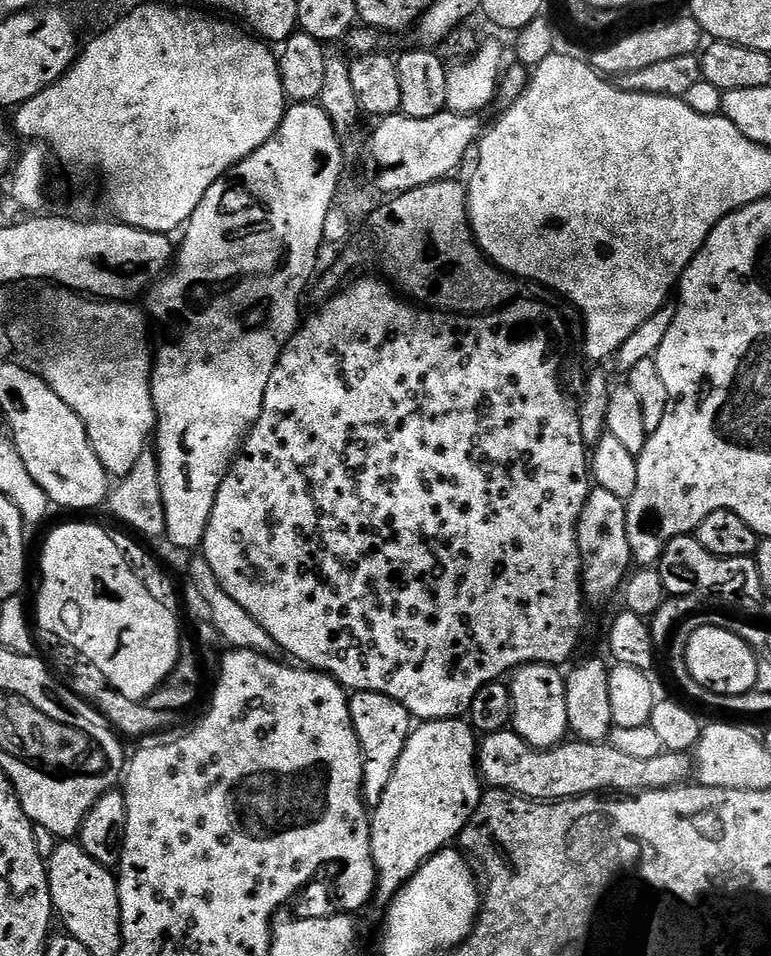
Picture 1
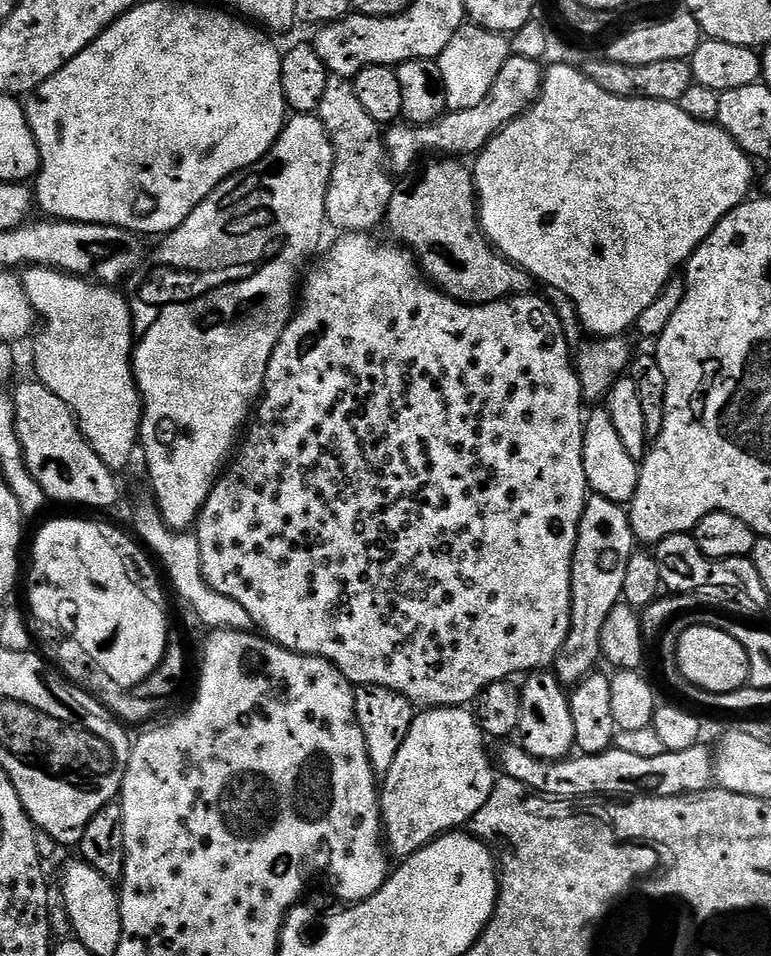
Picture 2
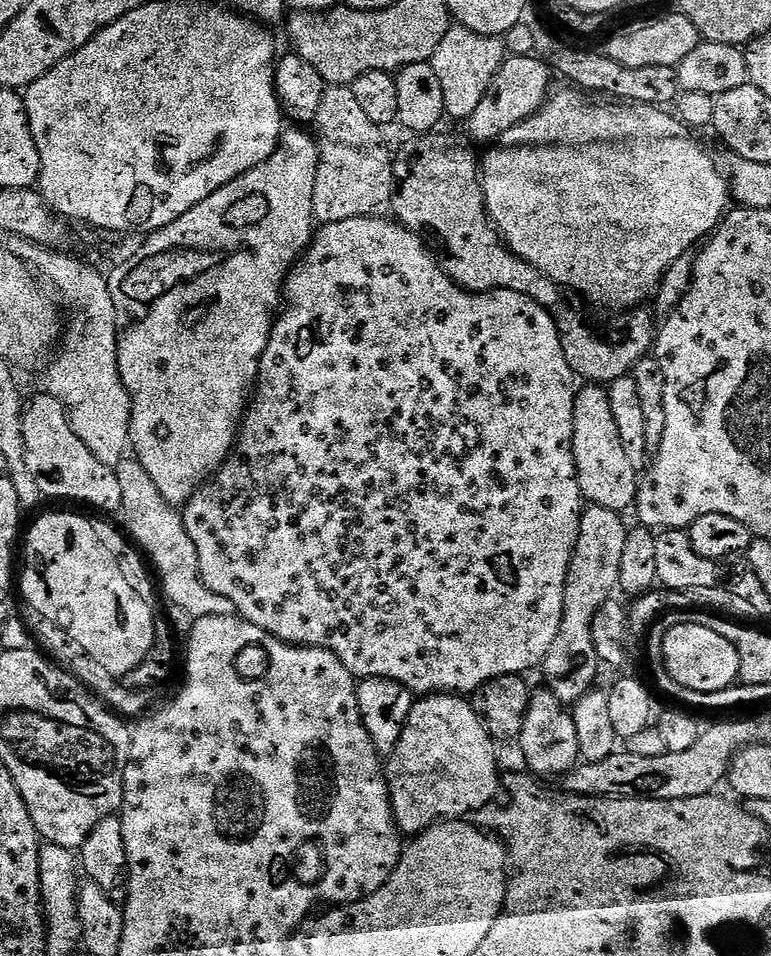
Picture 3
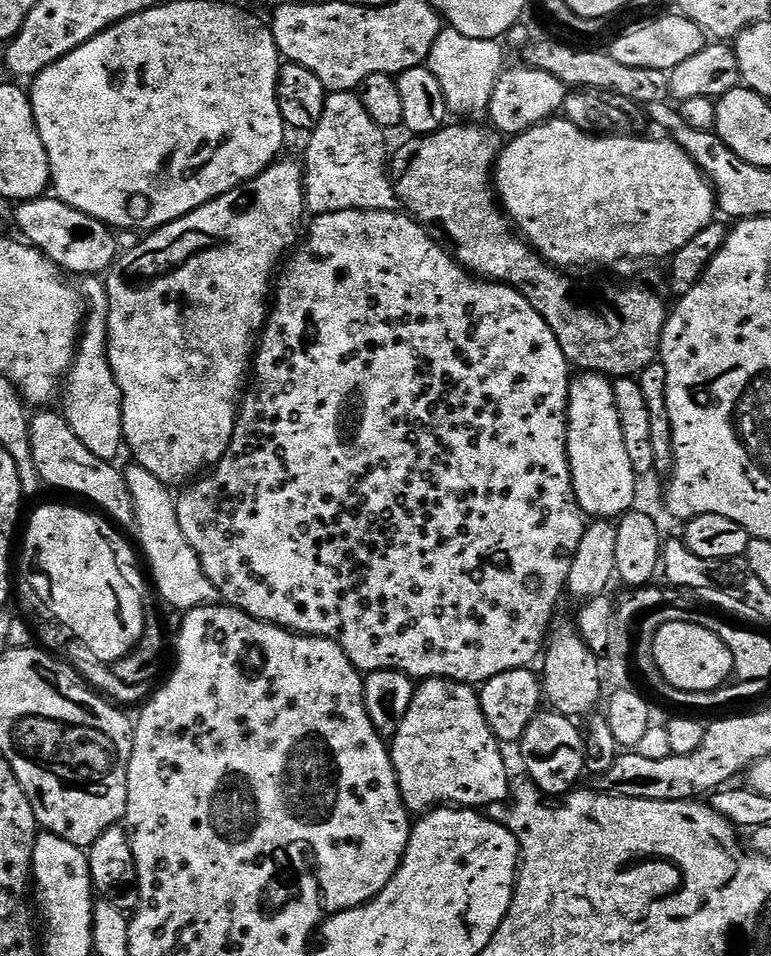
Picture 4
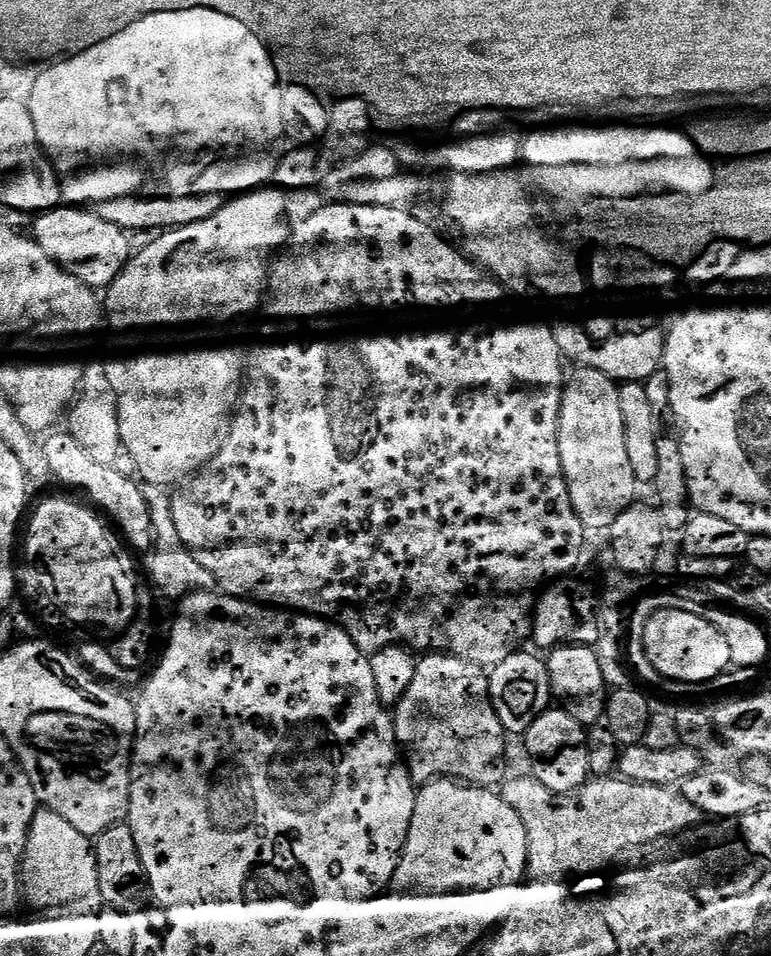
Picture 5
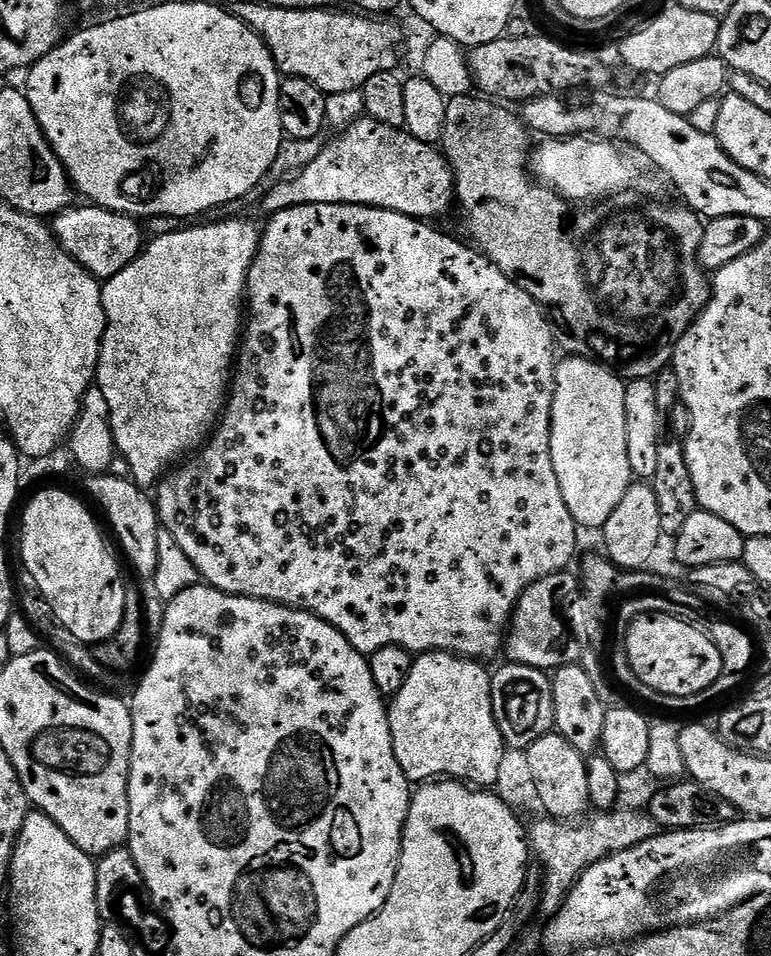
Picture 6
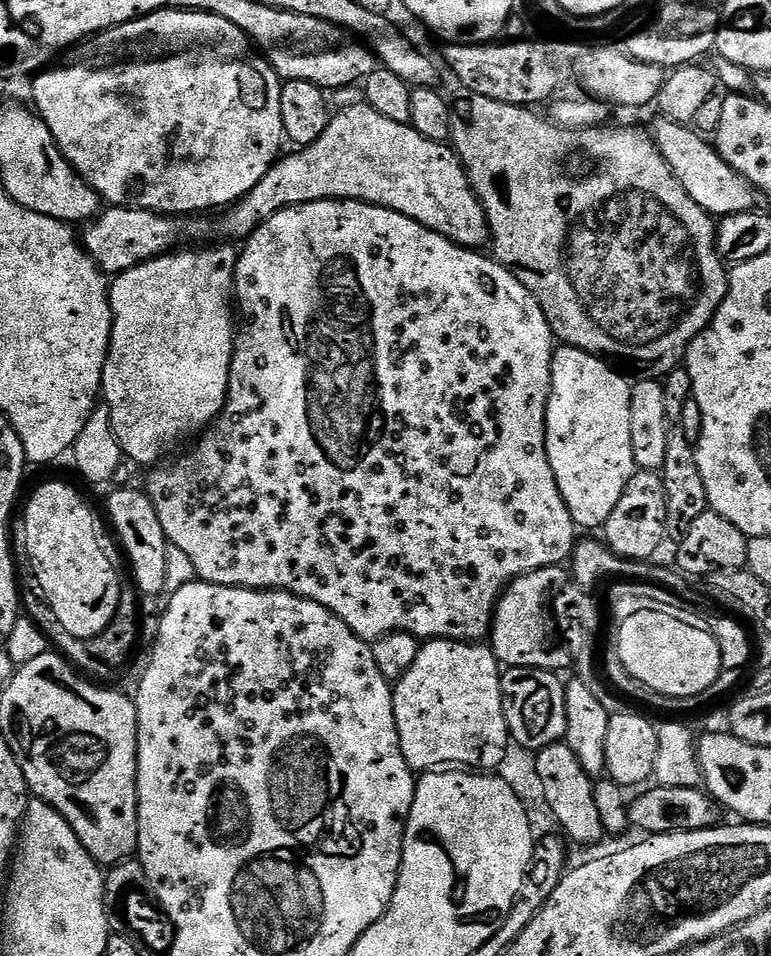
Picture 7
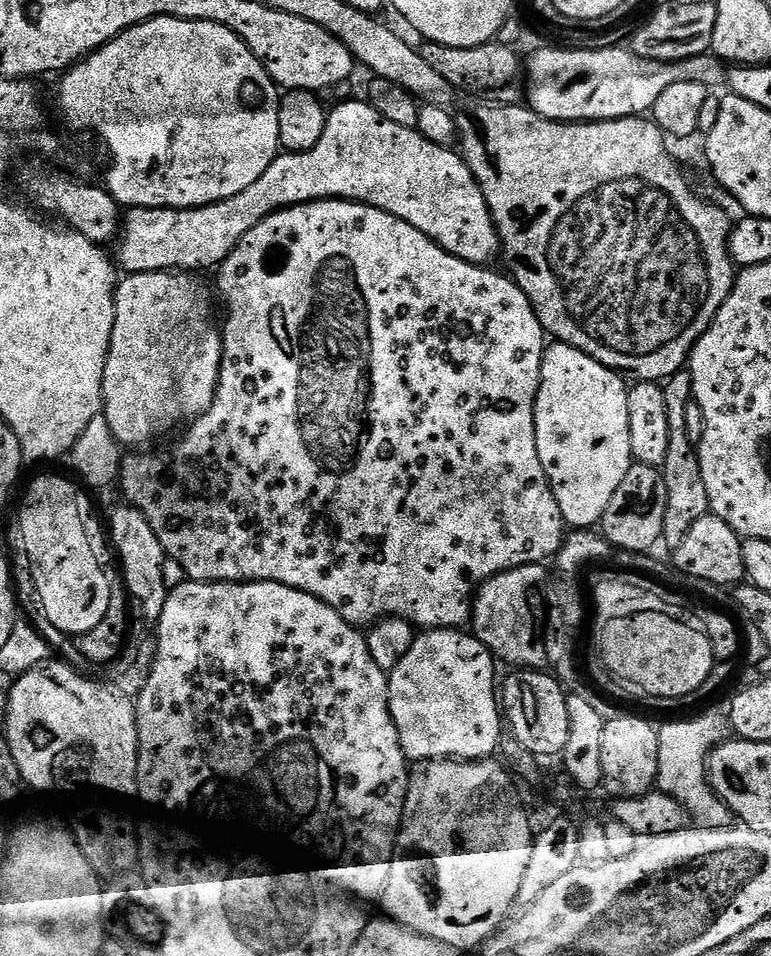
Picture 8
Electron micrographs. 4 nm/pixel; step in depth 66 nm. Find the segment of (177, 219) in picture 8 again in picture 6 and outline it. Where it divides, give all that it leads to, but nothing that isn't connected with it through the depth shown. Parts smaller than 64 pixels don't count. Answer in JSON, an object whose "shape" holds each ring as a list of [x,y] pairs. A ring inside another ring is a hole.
{"shape":[[[367,118],[352,121],[352,123],[349,124],[347,128],[343,129],[337,136],[340,137],[338,137],[337,140],[330,141],[329,144],[293,178],[293,180],[288,180],[285,184],[276,184],[265,194],[264,208],[268,211],[268,214],[275,214],[287,208],[293,208],[295,204],[361,204],[367,208],[385,208],[391,212],[401,212],[403,216],[414,216],[418,220],[432,222],[435,221],[435,216],[444,216],[448,212],[448,207],[453,207],[454,181],[452,179],[452,170],[448,166],[443,151],[437,150],[431,144],[418,142],[413,136],[409,136],[407,131],[399,128],[378,126],[376,121]],[[95,206],[76,207],[71,207],[55,217],[51,221],[50,231],[64,255],[80,264],[97,280],[109,280],[111,276],[130,266],[130,262],[134,262],[134,258],[140,255],[146,236],[140,233],[140,228],[136,225],[139,223],[131,217],[117,216]]]}

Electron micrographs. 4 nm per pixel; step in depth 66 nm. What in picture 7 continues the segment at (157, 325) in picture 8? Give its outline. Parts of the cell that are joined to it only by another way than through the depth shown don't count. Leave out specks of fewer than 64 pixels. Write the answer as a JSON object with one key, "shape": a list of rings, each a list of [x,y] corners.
{"shape":[[[212,246],[197,247],[200,248],[197,252],[173,250],[165,255],[155,256],[154,259],[148,260],[144,264],[139,264],[130,270],[119,273],[110,284],[112,337],[110,338],[110,346],[108,347],[108,357],[104,363],[102,400],[112,419],[112,429],[116,435],[116,440],[120,444],[121,453],[127,459],[129,456],[136,464],[148,464],[147,466],[159,465],[165,459],[163,456],[179,440],[184,440],[187,436],[193,435],[192,437],[195,437],[197,434],[203,433],[204,429],[224,410],[224,403],[228,397],[228,379],[230,378],[232,350],[234,347],[234,324],[232,328],[232,316],[234,320],[234,283],[236,281],[236,258],[238,252],[235,247],[232,247],[233,249],[208,247]]]}

